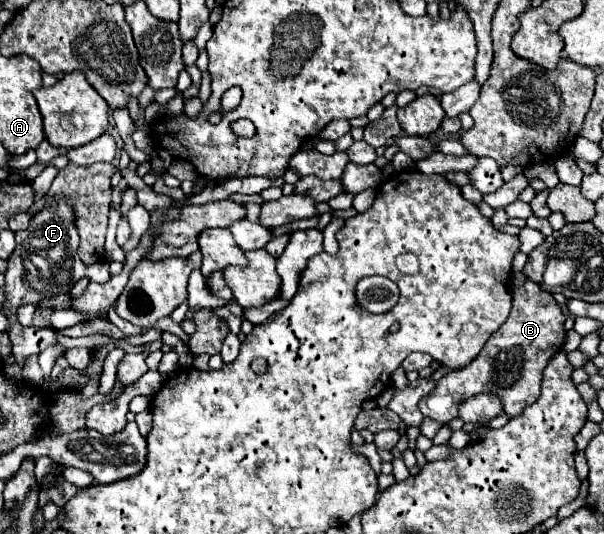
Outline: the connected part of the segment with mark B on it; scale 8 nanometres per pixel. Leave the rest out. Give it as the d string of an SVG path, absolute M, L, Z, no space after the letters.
M526 280L522 286L516 286L508 320L500 326L498 332L490 336L472 364L462 370L454 370L438 380L436 390L420 400L420 412L440 424L448 424L452 418L458 416L458 406L468 396L492 392L500 396L500 400L504 402L504 410L510 416L518 416L540 396L542 372L548 360L562 348L566 338L564 320L566 316L562 314L556 300L536 282Z

